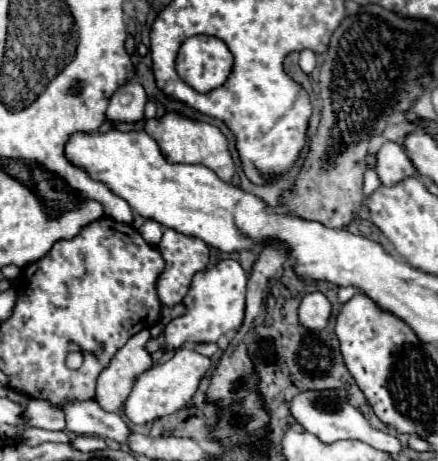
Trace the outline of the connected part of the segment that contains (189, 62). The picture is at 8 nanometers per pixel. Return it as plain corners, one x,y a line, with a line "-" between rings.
193,36
187,38
175,60
175,70
193,90
207,94
225,84
233,68
233,54
221,38

